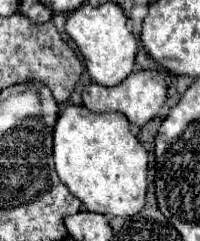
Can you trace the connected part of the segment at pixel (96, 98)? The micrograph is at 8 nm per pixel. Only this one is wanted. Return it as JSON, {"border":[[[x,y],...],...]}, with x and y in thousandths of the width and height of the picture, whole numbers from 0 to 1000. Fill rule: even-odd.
{"border":[[[690,290],[560,365],[490,349],[420,357],[410,423],[460,465],[610,465],[660,523],[720,523],[740,498],[760,498],[790,473],[800,440],[830,423],[830,340],[820,315],[780,290]]]}

